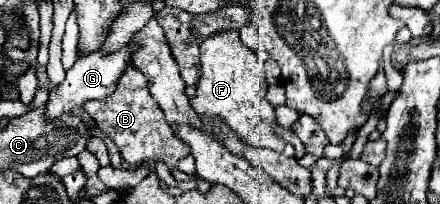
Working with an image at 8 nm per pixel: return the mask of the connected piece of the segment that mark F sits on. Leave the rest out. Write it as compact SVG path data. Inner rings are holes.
M231 29L213 33L201 43L201 79L195 99L191 99L191 107L205 119L219 115L249 145L269 147L281 153L285 141L279 139L269 127L275 121L275 111L273 105L265 99L265 93L267 79L263 65L259 63L255 51L241 43L239 31Z

